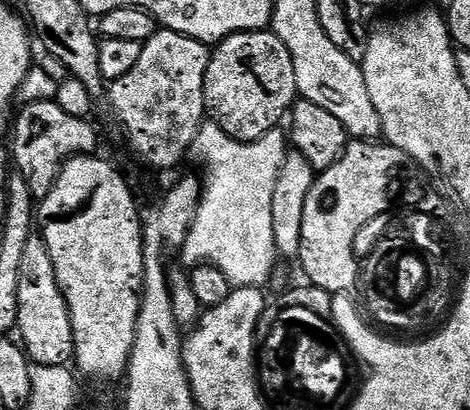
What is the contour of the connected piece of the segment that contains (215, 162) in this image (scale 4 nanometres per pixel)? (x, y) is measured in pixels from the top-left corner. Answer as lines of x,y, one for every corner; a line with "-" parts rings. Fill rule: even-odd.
210,122
199,127
193,152
207,163
207,173
202,173
203,199
199,201
195,221
181,249
184,265
211,264
236,288
263,288
270,281
277,267
273,242
273,186
277,186
277,174
289,151
288,137
281,132
267,132
260,140
244,142
235,140

